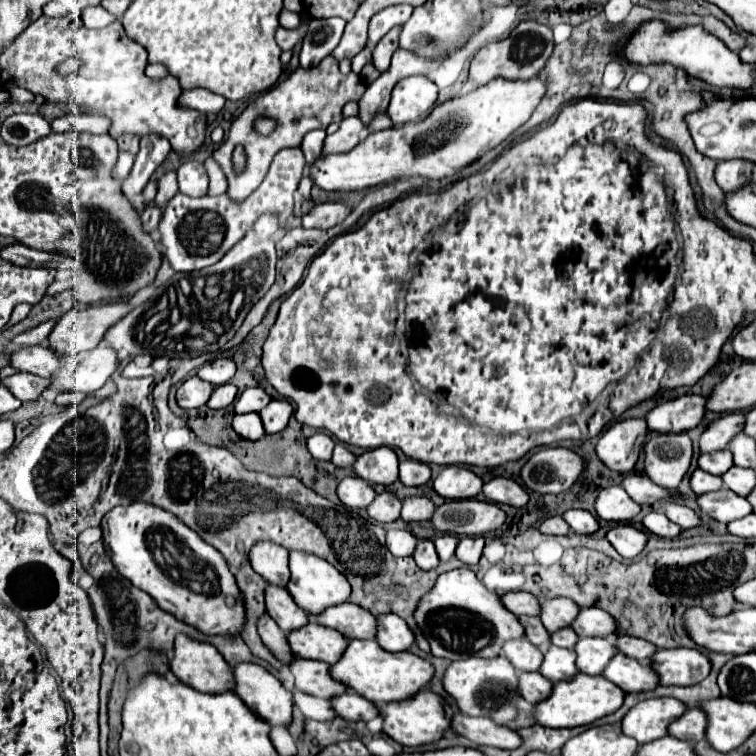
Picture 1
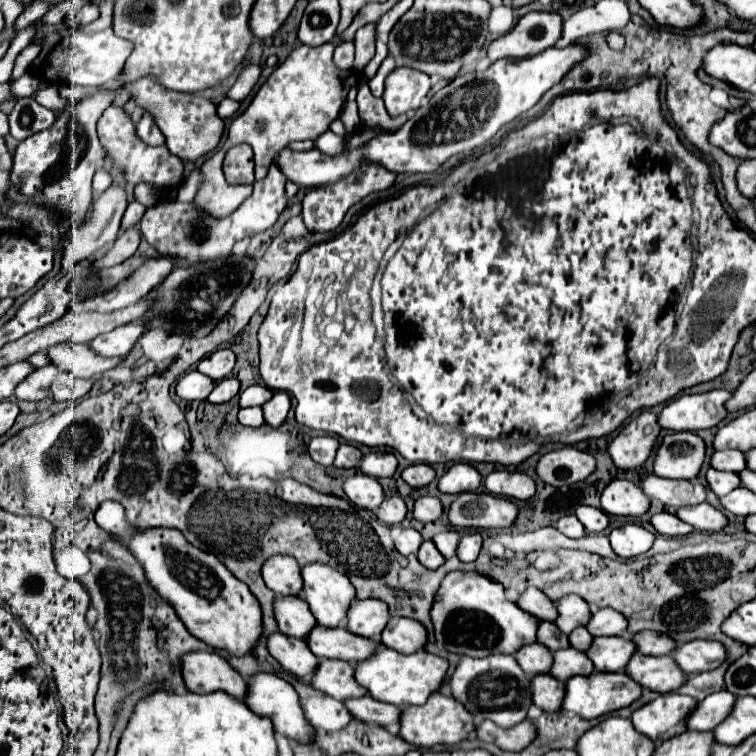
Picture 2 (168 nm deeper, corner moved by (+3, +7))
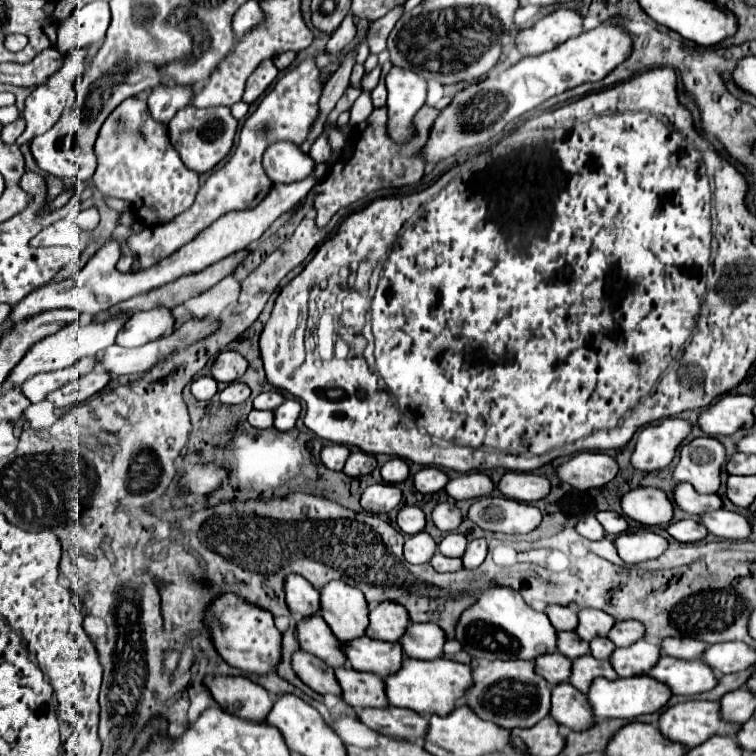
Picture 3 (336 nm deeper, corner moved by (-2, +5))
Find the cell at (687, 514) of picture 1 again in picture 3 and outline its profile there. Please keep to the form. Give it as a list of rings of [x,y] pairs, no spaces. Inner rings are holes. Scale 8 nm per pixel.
[[[715,510],[715,512],[707,512],[701,516],[701,522],[705,524],[705,528],[719,536],[719,538],[727,538],[727,540],[733,540],[733,542],[739,542],[739,540],[745,540],[749,538],[751,534],[751,524],[745,516],[737,514],[737,512],[731,512],[731,510]]]

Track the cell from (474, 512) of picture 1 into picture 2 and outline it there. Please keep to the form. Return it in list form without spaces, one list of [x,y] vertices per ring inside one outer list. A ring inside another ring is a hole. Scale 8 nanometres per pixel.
[[[464,492],[448,510],[452,526],[460,528],[506,528],[512,526],[518,514],[518,506],[506,498]]]

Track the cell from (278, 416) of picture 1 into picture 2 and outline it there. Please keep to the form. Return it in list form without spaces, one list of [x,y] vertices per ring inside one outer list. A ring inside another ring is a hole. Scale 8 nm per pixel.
[[[274,392],[272,400],[268,400],[262,406],[262,410],[264,410],[264,420],[272,428],[278,428],[286,420],[286,414],[290,410],[290,396],[286,392]]]

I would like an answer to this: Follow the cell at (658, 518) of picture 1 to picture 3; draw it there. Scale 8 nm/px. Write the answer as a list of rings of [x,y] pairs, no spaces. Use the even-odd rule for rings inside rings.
[[[689,518],[689,520],[681,520],[681,522],[673,522],[667,526],[667,532],[679,540],[679,542],[699,542],[703,540],[709,532],[705,526],[701,526],[701,522]]]

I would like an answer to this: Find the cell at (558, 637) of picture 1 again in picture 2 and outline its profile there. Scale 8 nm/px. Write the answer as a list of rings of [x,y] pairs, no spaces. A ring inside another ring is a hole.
[[[580,626],[580,628],[574,628],[574,630],[572,630],[572,634],[568,636],[568,642],[570,642],[572,648],[584,652],[584,650],[588,648],[588,644],[592,642],[592,636],[588,634],[588,630],[586,630],[584,626]]]

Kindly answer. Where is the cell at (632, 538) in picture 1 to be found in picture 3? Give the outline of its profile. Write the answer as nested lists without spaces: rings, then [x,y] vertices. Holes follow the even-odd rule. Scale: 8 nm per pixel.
[[[641,530],[641,532],[623,532],[617,536],[617,552],[621,556],[621,560],[625,560],[625,564],[639,564],[645,560],[653,560],[659,558],[669,542],[649,530]]]

